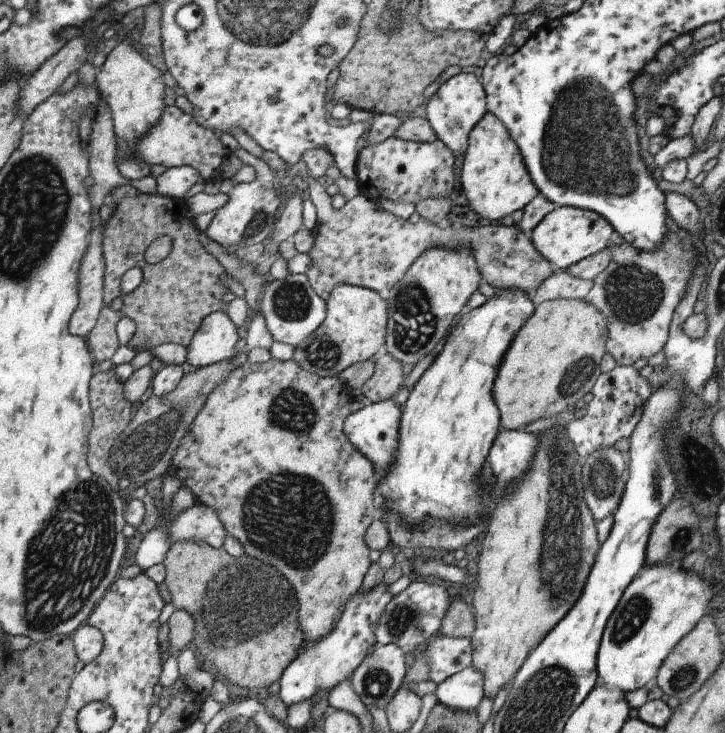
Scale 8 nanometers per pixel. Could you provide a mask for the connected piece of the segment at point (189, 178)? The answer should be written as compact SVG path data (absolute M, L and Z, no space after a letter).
M188 166L167 167L156 179L156 194L175 201L185 200L185 192L195 182L203 182L194 168Z

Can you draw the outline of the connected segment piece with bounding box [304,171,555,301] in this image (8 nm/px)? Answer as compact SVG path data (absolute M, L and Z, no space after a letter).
M307 173L308 198L316 210L316 221L312 230L312 248L308 252L313 266L304 275L313 292L324 301L332 288L339 285L357 285L377 292L391 288L408 269L408 266L426 248L433 245L469 247L474 254L476 267L481 278L493 288L517 289L530 296L540 282L555 271L555 267L541 256L533 246L529 235L525 236L512 226L466 227L452 225L446 220L437 225L419 220L410 224L392 213L375 212L375 202L365 193L345 201L338 210L331 208L331 197L321 187L320 180L314 180Z

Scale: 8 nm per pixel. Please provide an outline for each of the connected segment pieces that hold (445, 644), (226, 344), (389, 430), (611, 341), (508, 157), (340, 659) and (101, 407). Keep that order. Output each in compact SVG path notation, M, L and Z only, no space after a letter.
M435 635L427 640L426 659L430 668L427 680L436 684L459 672L472 661L471 637Z
M223 307L219 311L206 314L185 347L185 369L196 369L231 358L229 349L234 328Z
M393 398L373 401L356 412L349 413L344 420L342 431L347 440L357 449L374 468L375 476L381 475L393 462L397 452L398 424L402 415L402 407L397 406Z
M666 230L662 245L651 251L633 248L618 237L613 237L607 247L610 248L610 261L592 278L592 285L584 302L593 305L605 317L608 332L604 344L606 353L613 357L616 365L627 366L641 358L647 360L664 348L674 308L683 296L691 269L695 265L695 256L685 231L677 236Z
M489 111L469 131L457 181L460 182L466 202L469 202L473 212L487 220L499 220L523 208L538 193L517 145L503 123Z
M382 579L370 590L357 589L356 593L348 601L343 603L340 615L331 631L323 635L322 639L302 639L293 660L289 662L278 678L279 690L277 695L286 707L313 697L318 692L318 689L329 690L338 682L351 676L352 672L359 666L365 655L367 655L367 649L376 643L376 638L374 637L375 627L385 605L388 604L392 597L389 595L387 588L389 588L389 585Z
M114 367L105 372L98 371L93 374L88 384L88 403L91 404L92 425L87 437L86 463L89 470L106 480L114 491L118 491L117 476L110 471L108 458L109 451L118 435L132 419L134 405L122 393L122 384L115 378Z

